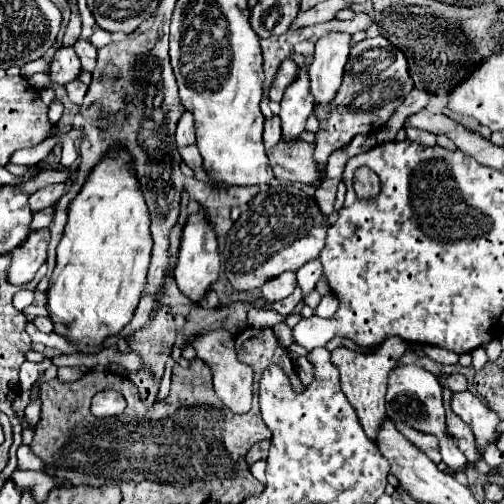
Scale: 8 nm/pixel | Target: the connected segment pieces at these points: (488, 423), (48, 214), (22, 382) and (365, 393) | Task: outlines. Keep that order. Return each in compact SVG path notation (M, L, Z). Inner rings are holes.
M469 390L459 392L459 394L455 394L451 408L473 430L475 448L477 448L479 456L485 454L489 444L497 444L497 440L499 440L497 426L501 424L501 418L497 416L495 410L491 410L485 402L481 402L479 396L471 394Z
M47 208L47 210L39 210L39 212L33 212L33 220L31 220L31 230L41 230L41 228L47 228L53 220L53 210Z
M45 358L43 364L23 362L23 366L21 366L21 376L19 376L19 386L21 386L21 390L31 390L33 382L41 376L41 372L44 372L51 366L52 361L49 358Z
M391 336L391 338L385 338L385 342L381 342L373 350L349 350L345 346L339 346L331 352L331 360L341 374L341 390L345 392L351 406L355 406L359 420L363 422L363 428L367 430L367 436L371 440L375 440L375 434L385 418L385 392L387 392L389 374L399 364L407 348L409 344L403 338Z

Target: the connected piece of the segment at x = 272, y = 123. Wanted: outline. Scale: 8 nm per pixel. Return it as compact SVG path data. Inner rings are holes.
M274 115L273 118L265 120L263 132L263 142L265 142L265 150L273 150L279 140L282 139L281 121L278 115Z

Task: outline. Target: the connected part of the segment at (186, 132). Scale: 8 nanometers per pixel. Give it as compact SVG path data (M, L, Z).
M185 112L177 124L177 146L189 146L197 142L195 134L195 122L189 112Z

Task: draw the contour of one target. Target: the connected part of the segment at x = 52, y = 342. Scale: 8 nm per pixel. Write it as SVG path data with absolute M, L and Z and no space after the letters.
M31 322L27 324L27 332L29 332L29 336L31 336L33 342L41 342L41 344L45 344L45 346L49 346L49 348L57 348L57 350L61 350L63 354L77 354L77 352L79 352L79 348L77 348L69 338L65 338L65 336L61 336L61 334L57 334L57 332L43 334L43 332L39 332Z

